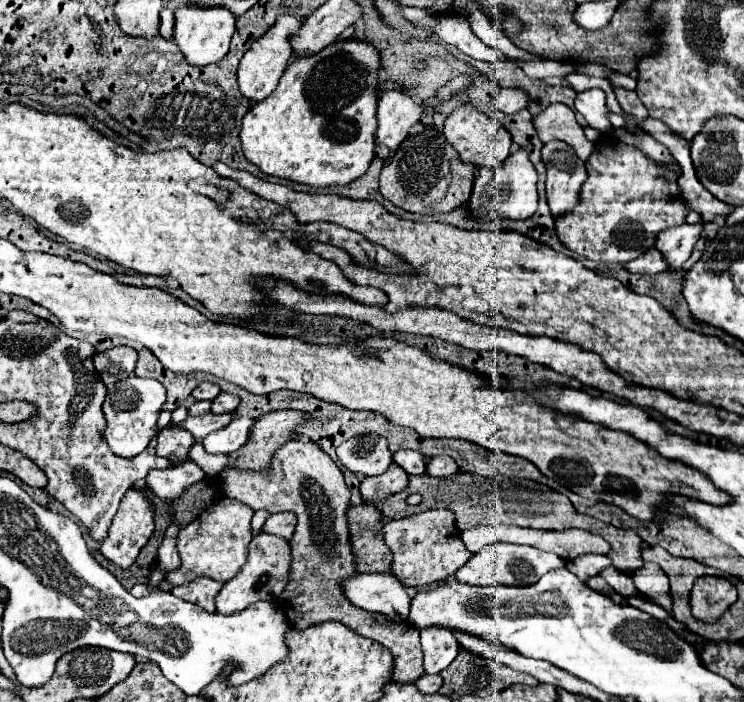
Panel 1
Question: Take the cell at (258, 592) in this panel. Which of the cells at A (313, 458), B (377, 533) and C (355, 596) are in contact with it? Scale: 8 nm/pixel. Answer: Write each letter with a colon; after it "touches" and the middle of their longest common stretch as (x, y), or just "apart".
A: touches (289, 570)
B: apart
C: apart

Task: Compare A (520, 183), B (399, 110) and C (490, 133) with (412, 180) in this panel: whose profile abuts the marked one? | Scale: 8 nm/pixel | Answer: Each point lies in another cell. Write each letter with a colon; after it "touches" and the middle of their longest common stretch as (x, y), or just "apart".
A: touches (472, 186)
B: touches (402, 140)
C: touches (456, 150)

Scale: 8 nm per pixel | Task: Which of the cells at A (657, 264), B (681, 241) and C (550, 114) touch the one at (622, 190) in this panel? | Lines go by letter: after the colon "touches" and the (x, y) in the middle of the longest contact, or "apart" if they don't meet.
A: touches (640, 256)
B: touches (667, 229)
C: touches (591, 152)

